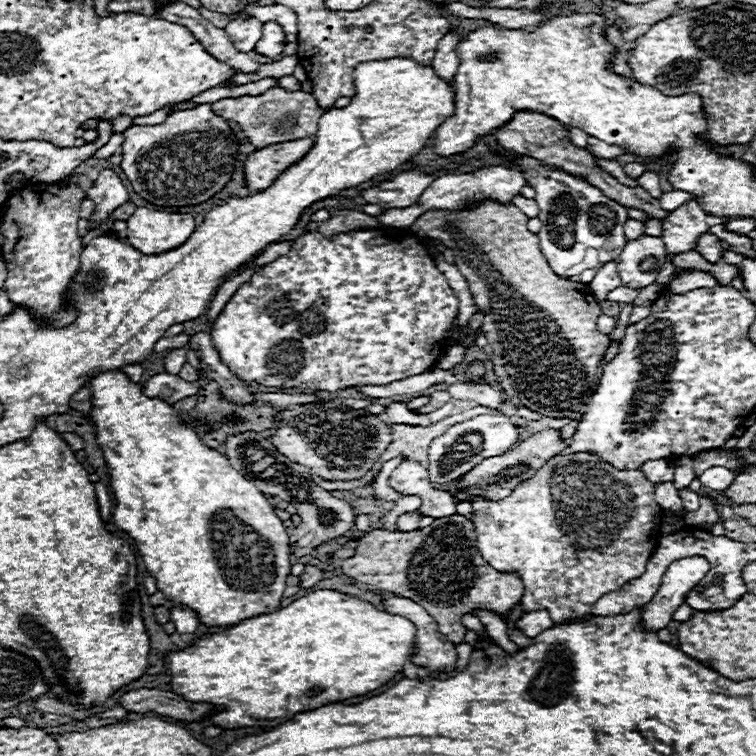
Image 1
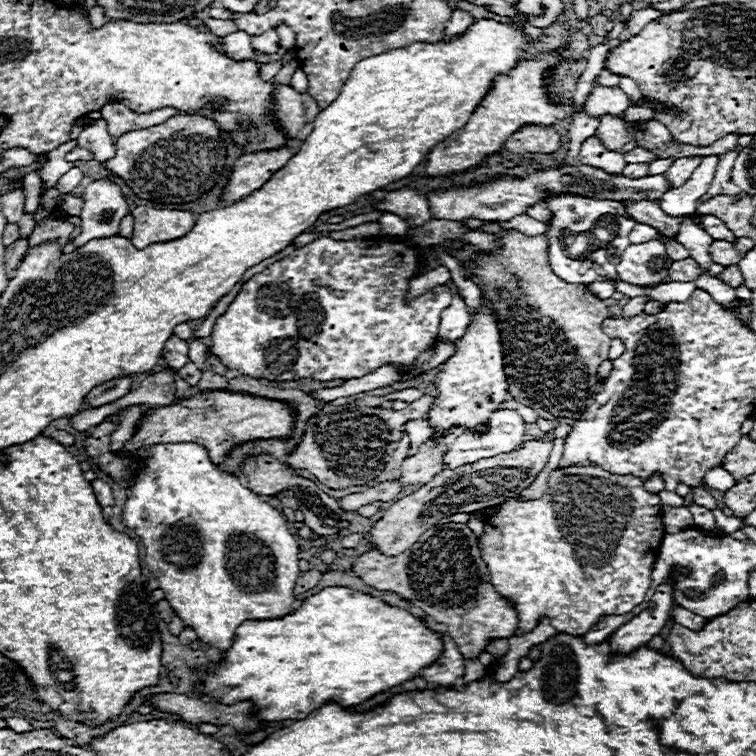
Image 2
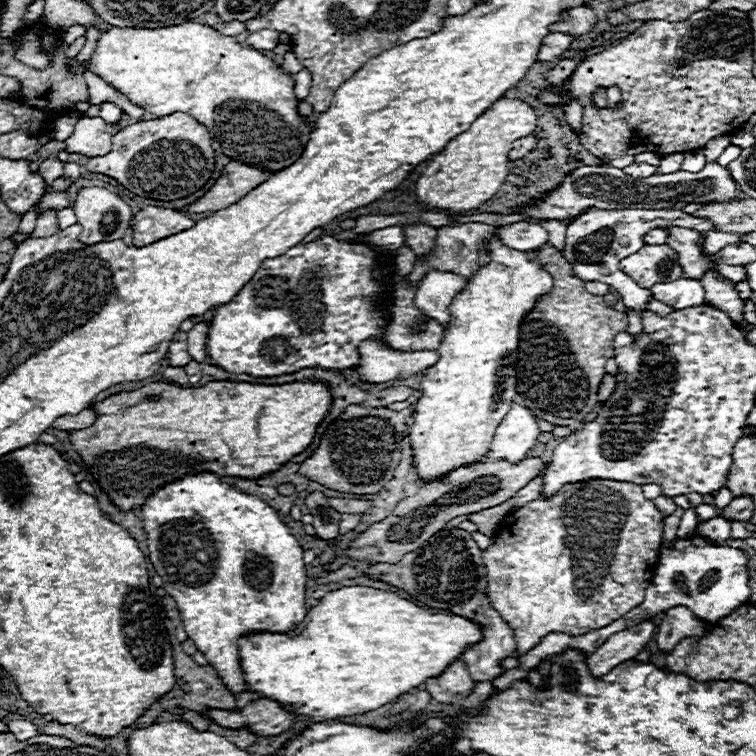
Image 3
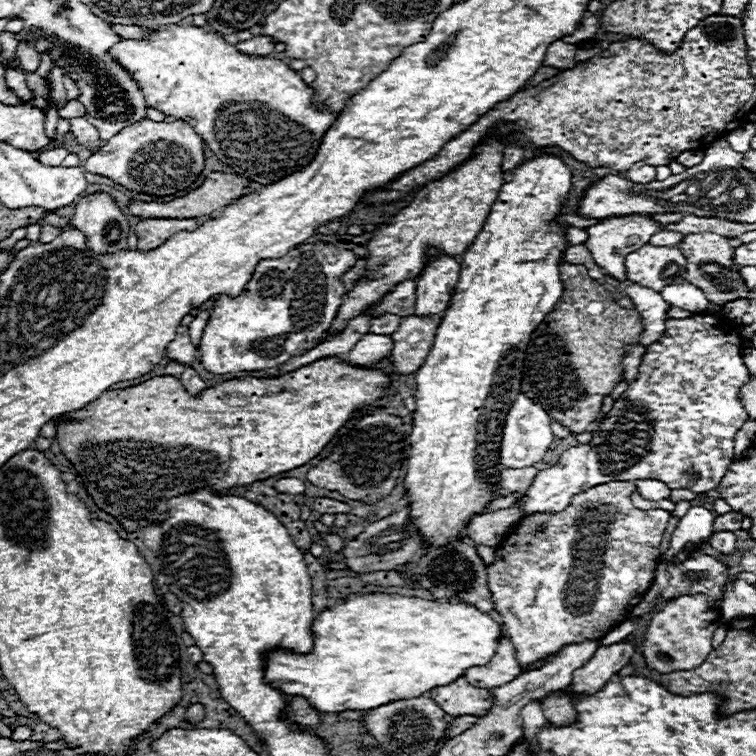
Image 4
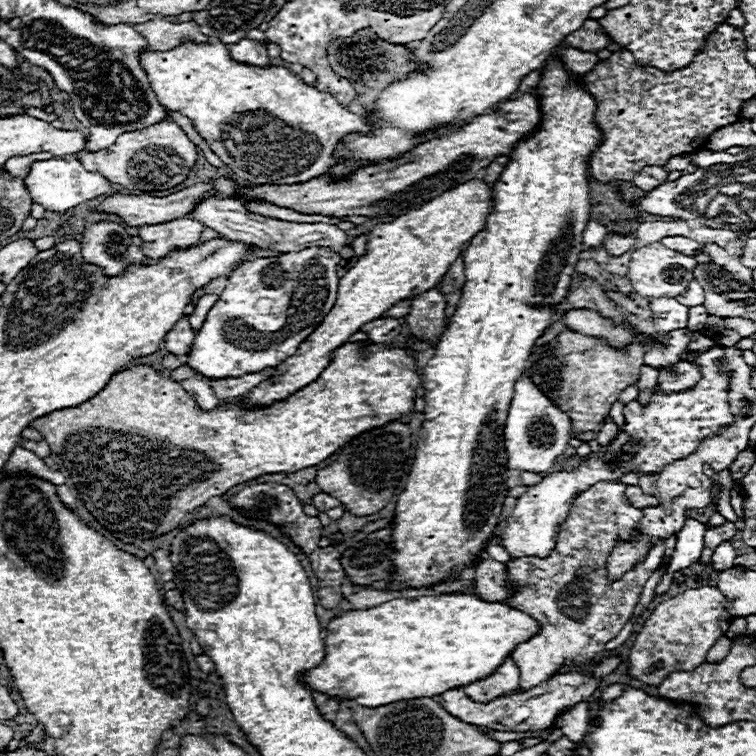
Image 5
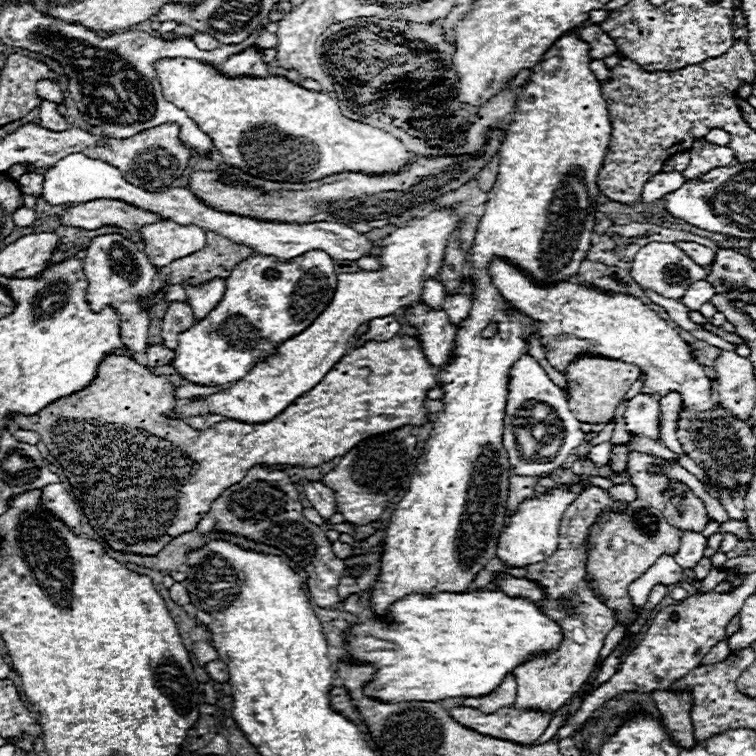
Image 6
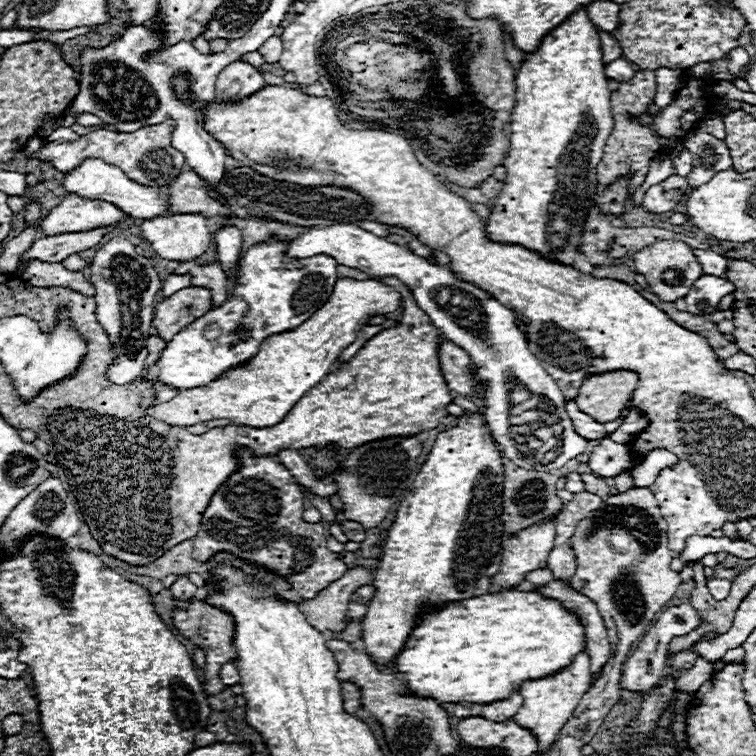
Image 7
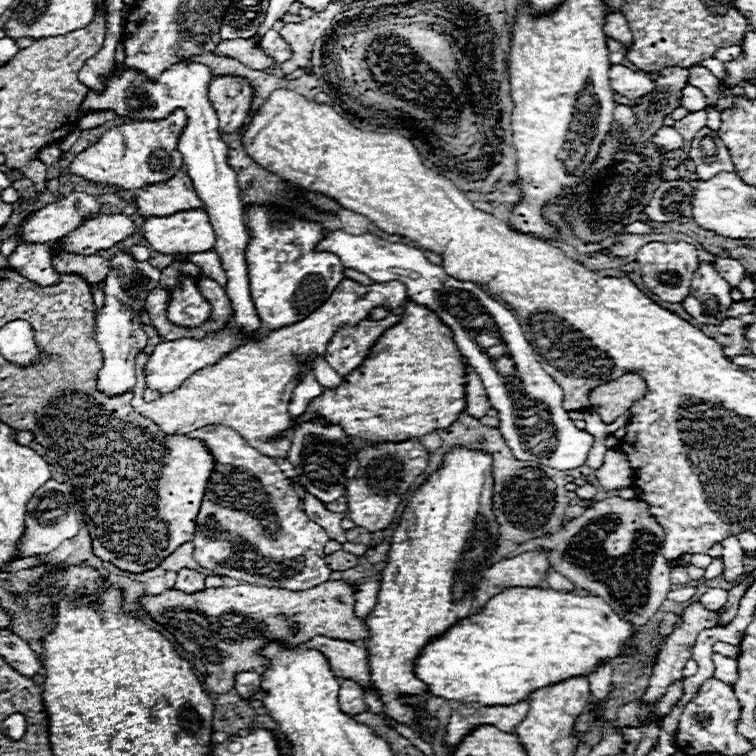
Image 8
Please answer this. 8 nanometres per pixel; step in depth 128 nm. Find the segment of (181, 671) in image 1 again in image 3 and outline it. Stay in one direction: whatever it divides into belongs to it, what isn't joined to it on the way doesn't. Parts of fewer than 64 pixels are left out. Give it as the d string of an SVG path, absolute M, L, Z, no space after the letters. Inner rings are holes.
M344 586L328 592L318 606L308 610L304 624L286 634L254 634L240 640L240 658L244 678L252 692L280 700L294 712L310 718L338 718L376 710L402 694L418 688L428 678L440 676L448 664L456 662L466 648L484 640L484 628L468 618L434 612L400 598L394 592Z

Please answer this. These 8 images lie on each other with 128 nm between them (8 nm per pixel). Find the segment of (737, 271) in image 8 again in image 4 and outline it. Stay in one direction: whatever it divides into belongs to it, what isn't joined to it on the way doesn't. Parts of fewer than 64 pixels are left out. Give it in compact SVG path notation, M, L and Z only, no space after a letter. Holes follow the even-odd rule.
M664 230L664 232L656 232L656 234L650 238L650 244L660 244L660 246L676 246L676 244L680 244L682 240L684 240L684 234Z

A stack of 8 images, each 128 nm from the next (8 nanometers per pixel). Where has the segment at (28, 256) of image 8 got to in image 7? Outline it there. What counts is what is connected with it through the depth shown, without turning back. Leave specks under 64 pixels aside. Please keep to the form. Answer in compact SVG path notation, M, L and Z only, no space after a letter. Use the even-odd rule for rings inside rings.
M30 260L26 266L18 268L24 274L24 280L38 288L52 288L52 286L66 286L80 294L94 296L92 284L80 272L70 272L62 264L48 264L40 260Z

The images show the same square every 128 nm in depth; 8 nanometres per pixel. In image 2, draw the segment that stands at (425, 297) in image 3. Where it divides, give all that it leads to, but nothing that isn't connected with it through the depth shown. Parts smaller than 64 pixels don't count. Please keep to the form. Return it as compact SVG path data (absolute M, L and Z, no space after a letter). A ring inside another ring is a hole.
M452 280L446 282L444 286L452 292L452 304L442 312L438 340L440 342L454 342L456 338L460 338L466 332L466 328L470 324L470 312L466 310L460 288Z

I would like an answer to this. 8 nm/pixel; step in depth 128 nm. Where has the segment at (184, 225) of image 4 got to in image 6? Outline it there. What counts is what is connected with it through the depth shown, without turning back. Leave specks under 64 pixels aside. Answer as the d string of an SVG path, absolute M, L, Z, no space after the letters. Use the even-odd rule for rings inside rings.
M156 222L142 226L140 234L146 246L144 252L154 266L166 266L206 246L206 230L196 224L180 226L176 222Z

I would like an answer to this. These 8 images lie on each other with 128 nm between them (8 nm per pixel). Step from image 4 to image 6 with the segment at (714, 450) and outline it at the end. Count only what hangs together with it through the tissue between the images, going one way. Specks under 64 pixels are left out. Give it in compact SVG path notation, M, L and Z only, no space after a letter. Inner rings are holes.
M552 488L550 494L542 494L536 500L526 500L510 518L504 534L500 534L496 558L512 568L526 568L530 564L546 560L558 548L560 520L568 508L568 502L572 502L576 496L578 492L570 492L568 488Z

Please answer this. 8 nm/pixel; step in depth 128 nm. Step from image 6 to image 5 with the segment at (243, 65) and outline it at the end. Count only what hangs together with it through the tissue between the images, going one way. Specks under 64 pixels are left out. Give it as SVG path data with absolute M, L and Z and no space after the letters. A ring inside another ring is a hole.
M244 38L244 40L240 40L240 42L230 46L230 58L234 62L240 62L240 64L266 68L266 66L270 66L266 46L268 46L268 42L258 42L258 40Z

